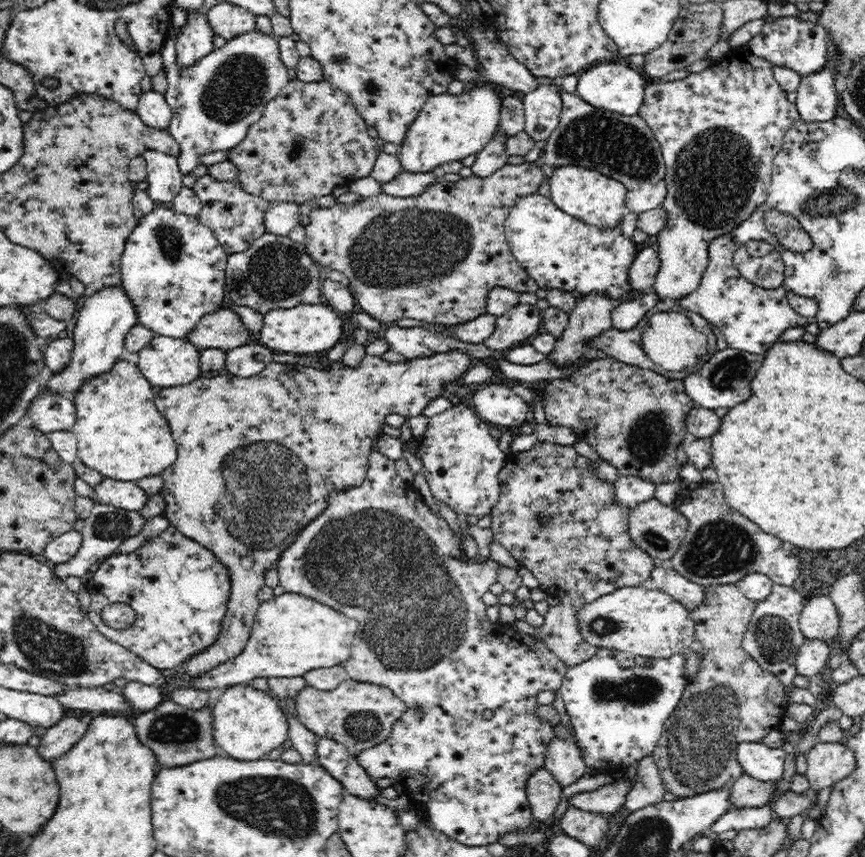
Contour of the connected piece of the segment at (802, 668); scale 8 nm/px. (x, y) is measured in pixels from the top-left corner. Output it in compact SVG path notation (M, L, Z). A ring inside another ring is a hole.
M804 639L796 653L796 672L811 677L827 671L831 648L827 641Z

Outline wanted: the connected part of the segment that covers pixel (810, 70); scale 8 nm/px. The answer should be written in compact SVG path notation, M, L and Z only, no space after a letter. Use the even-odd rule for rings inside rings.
M795 16L774 18L765 23L762 32L745 43L755 56L765 58L776 66L792 69L803 77L817 73L826 65L830 56L830 37L825 29L813 22L798 20Z

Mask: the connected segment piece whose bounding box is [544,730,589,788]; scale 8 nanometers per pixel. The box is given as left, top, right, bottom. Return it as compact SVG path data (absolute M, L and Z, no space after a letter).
M559 730L558 736L549 745L544 768L548 769L555 782L564 788L574 784L589 772L586 766L582 754L578 753L578 747Z

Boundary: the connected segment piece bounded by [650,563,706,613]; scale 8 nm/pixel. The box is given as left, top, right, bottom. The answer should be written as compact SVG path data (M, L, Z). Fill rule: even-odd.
M657 563L650 577L654 580L658 590L664 591L674 600L681 602L690 613L700 604L704 604L704 600L706 600L704 585L696 584L684 578L672 567Z

